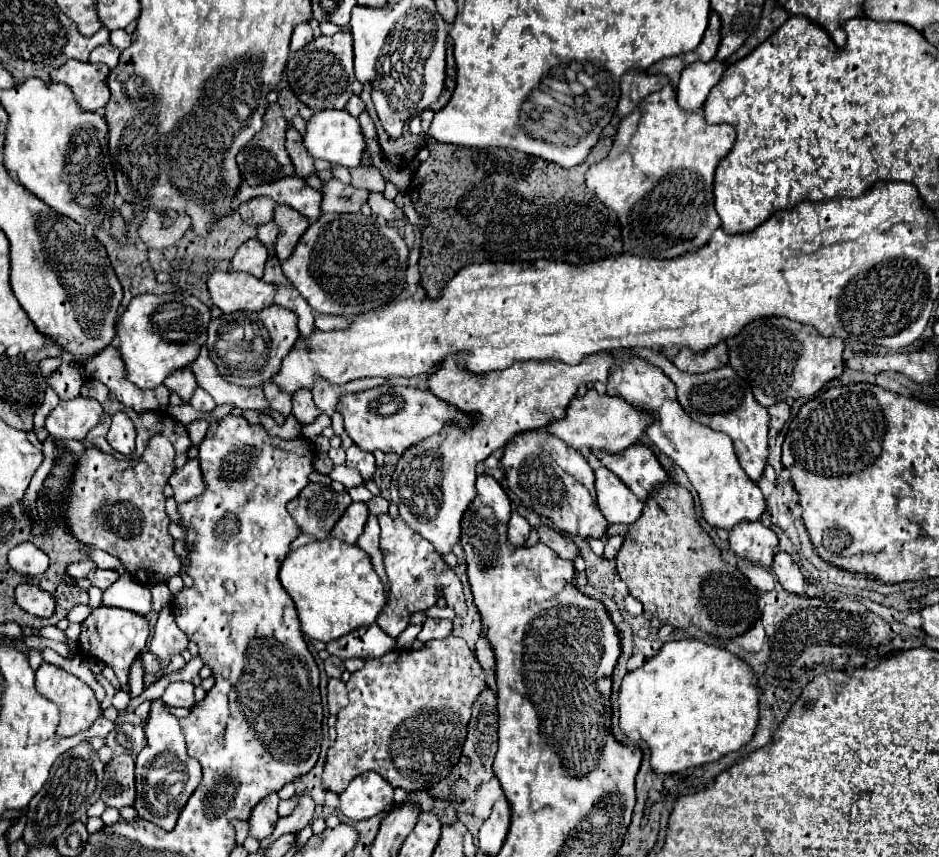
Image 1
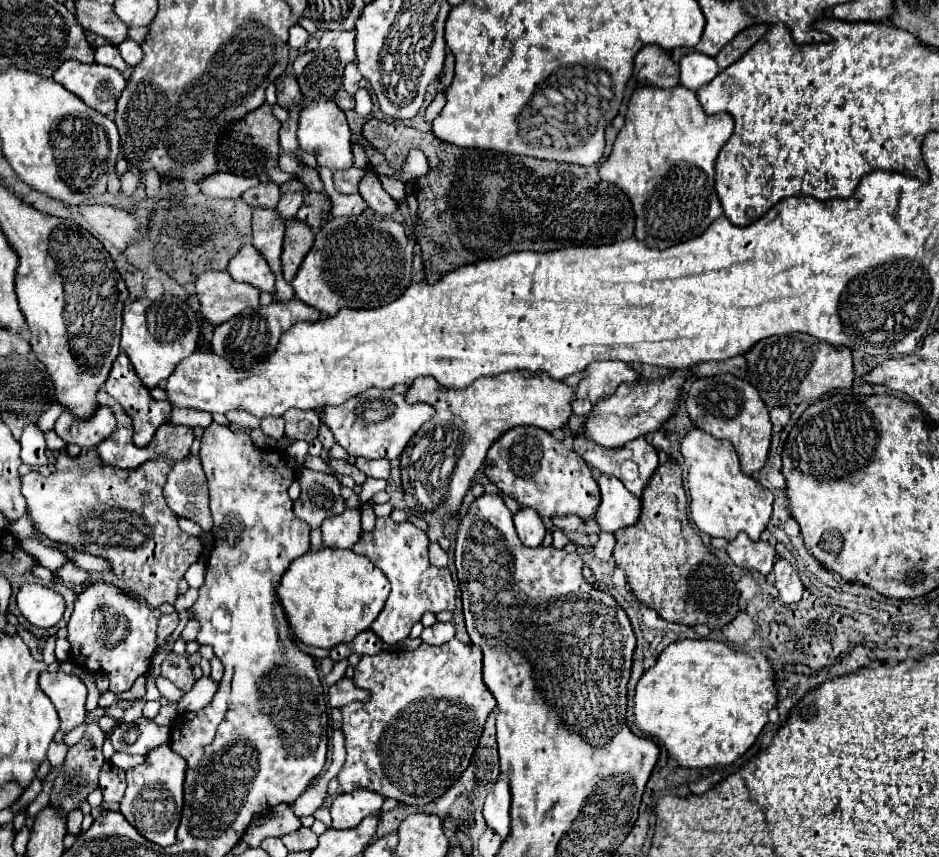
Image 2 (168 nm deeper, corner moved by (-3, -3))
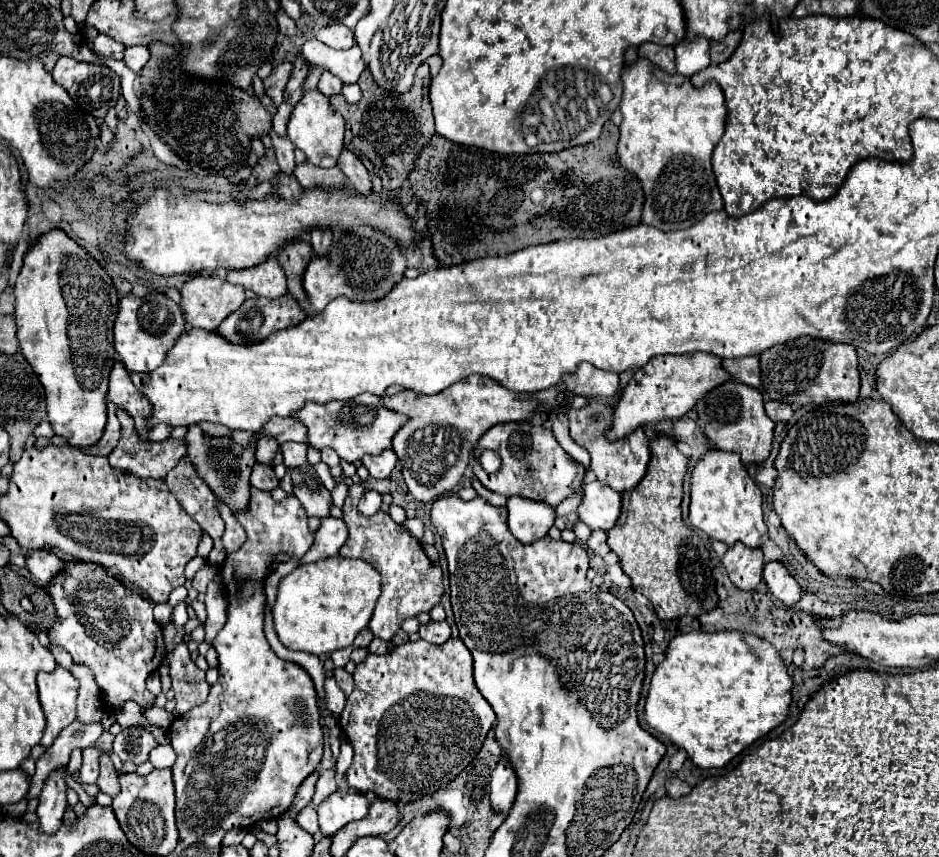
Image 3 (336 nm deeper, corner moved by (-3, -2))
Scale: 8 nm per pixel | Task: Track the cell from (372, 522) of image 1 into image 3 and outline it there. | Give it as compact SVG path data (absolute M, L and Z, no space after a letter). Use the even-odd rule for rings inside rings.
M367 491L359 501L359 513L365 517L375 515L381 509L381 495L377 491Z

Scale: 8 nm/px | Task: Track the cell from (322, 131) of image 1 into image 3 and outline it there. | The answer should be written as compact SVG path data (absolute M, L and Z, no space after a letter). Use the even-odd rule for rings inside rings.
M307 91L301 101L295 105L289 125L287 125L287 135L293 141L297 149L301 149L307 155L307 161L317 165L317 167L335 167L339 161L339 155L343 151L343 133L345 133L345 121L343 117L333 111L329 105L329 99L319 93L319 91Z

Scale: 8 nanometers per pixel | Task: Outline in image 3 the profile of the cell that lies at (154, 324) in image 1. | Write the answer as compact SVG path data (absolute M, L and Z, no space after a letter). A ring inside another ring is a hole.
M151 291L145 297L127 295L119 301L119 313L115 319L115 351L123 365L133 373L149 373L163 363L167 351L175 345L175 339L185 333L183 309L179 303L169 299L165 293Z

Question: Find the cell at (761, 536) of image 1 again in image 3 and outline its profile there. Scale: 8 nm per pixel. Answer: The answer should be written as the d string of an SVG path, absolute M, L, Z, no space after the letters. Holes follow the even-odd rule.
M735 543L733 547L729 547L729 551L721 557L721 563L725 565L731 581L739 587L739 589L755 589L761 579L763 579L763 549L751 549L745 547L743 543Z

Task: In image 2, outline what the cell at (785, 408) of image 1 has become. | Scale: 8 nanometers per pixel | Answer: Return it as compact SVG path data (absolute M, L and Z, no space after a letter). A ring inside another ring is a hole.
M779 406L779 408L773 408L773 410L771 410L771 422L773 422L773 424L785 426L785 424L789 422L789 416L791 416L791 412L789 412L787 406Z

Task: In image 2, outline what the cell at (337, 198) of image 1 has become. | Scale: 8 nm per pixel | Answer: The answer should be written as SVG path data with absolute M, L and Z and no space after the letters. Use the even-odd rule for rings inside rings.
M311 192L303 198L303 206L297 210L295 218L305 222L311 230L319 230L321 224L323 224L323 214L331 208L331 200L327 194L317 194L317 192Z

